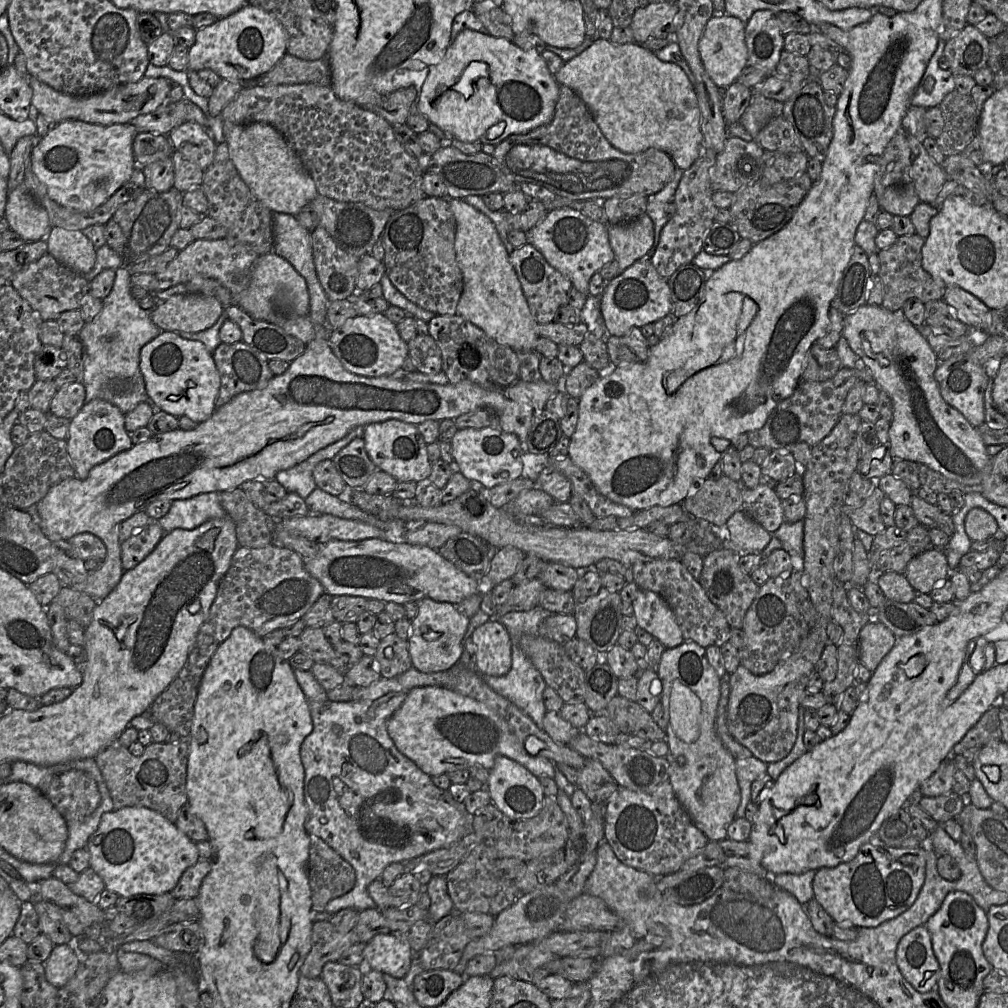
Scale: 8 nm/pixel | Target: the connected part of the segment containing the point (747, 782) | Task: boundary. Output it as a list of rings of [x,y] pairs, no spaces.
[[[755,757],[735,760],[736,777],[741,791],[741,802],[736,812],[736,817],[744,818],[747,805],[751,801],[751,785],[767,771],[767,763]]]

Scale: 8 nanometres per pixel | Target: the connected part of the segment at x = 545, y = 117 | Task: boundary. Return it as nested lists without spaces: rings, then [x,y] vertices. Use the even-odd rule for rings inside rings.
[[[464,29],[459,32],[456,38],[450,43],[441,62],[427,74],[418,92],[416,105],[420,112],[427,118],[429,123],[435,124],[445,133],[449,133],[452,138],[458,139],[462,142],[491,144],[496,146],[511,135],[528,133],[531,130],[548,124],[554,116],[555,106],[559,96],[559,86],[560,85],[555,76],[550,73],[545,60],[536,48],[522,49],[510,40]]]

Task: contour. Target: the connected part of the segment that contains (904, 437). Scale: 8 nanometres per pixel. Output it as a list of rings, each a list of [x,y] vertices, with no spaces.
[[[865,304],[853,313],[845,315],[842,334],[852,351],[871,372],[874,383],[891,398],[893,417],[890,421],[888,445],[895,461],[903,459],[924,464],[947,479],[965,486],[980,485],[991,458],[986,451],[987,446],[982,441],[977,428],[974,428],[941,396],[939,385],[934,377],[940,361],[919,329],[904,317],[902,310],[891,312],[881,305]]]

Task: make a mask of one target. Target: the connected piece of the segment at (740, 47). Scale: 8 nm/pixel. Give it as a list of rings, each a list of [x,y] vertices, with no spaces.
[[[723,12],[713,15],[704,28],[698,48],[703,66],[711,80],[719,89],[726,89],[737,80],[748,64],[745,23]]]

